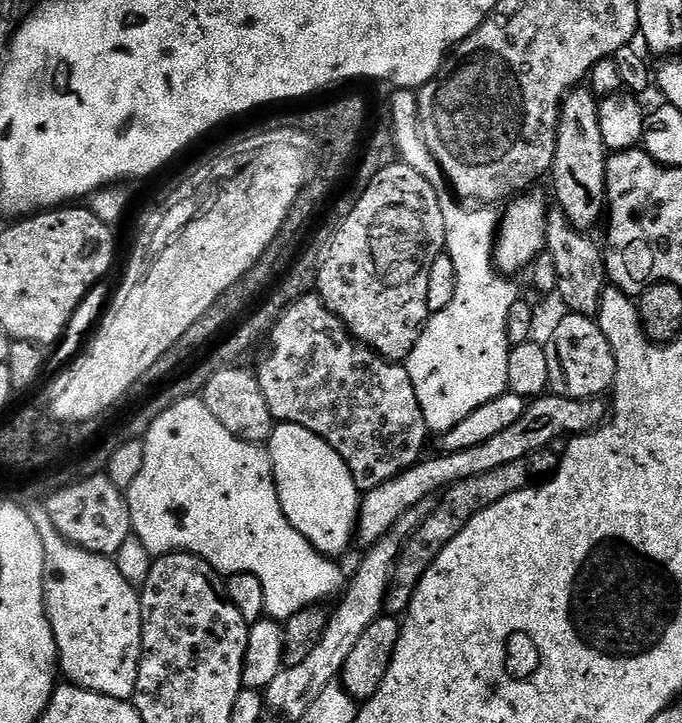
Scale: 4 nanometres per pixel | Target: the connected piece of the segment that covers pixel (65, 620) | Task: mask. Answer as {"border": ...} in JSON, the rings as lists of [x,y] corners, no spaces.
{"border":[[[66,548],[58,561],[60,568],[56,576],[49,577],[43,585],[43,605],[65,679],[89,693],[129,701],[135,688],[135,675],[126,664],[126,654],[139,645],[139,593],[123,580],[111,555],[90,555]]]}

